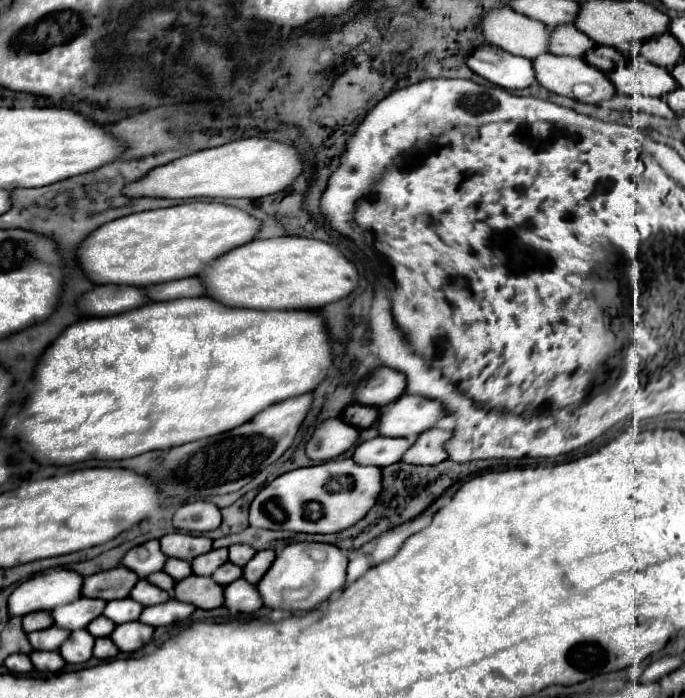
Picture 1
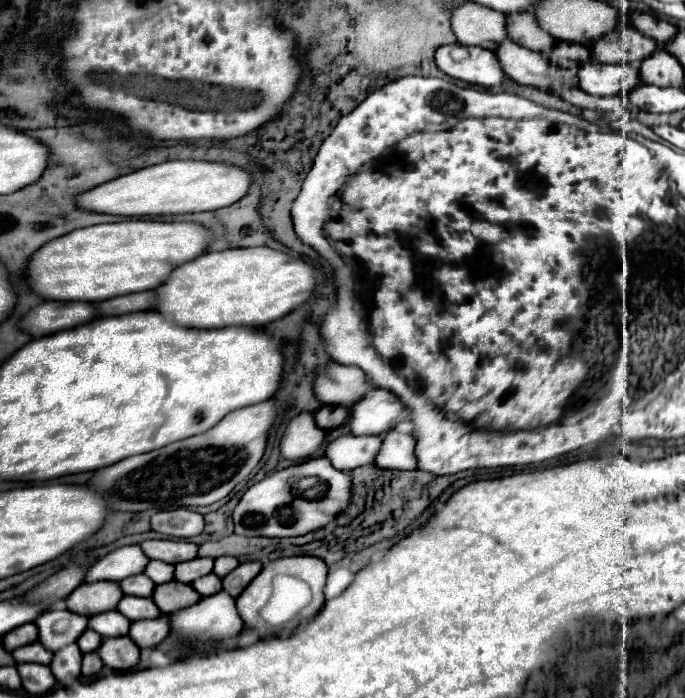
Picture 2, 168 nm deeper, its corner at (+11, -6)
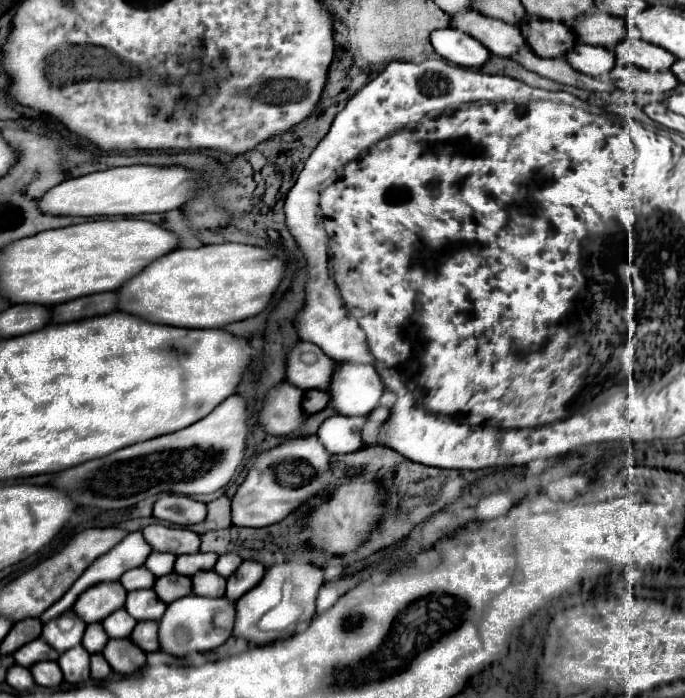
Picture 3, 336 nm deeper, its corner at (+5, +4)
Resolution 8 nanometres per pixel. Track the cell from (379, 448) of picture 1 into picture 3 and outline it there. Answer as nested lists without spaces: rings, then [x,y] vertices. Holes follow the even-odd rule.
[[[335,414],[321,424],[317,438],[331,454],[357,452],[365,446],[361,438],[361,428],[365,426],[365,420],[367,418],[347,418],[347,416]]]

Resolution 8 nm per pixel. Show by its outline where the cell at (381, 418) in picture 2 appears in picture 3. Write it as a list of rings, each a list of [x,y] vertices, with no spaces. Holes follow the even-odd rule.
[[[343,362],[343,370],[335,374],[335,382],[329,386],[331,406],[343,416],[369,416],[379,406],[383,392],[385,392],[385,384],[381,382],[375,368],[353,362]]]

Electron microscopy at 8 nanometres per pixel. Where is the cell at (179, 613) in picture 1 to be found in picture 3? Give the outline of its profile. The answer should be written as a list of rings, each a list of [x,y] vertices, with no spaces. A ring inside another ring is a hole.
[[[143,620],[137,622],[131,638],[133,642],[143,650],[143,652],[153,652],[159,650],[159,622],[155,620]]]

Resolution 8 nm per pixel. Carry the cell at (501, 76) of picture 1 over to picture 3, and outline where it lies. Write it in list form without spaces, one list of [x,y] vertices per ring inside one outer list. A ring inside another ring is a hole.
[[[453,28],[435,30],[431,44],[441,58],[463,68],[481,68],[491,58],[491,52],[479,40]]]

